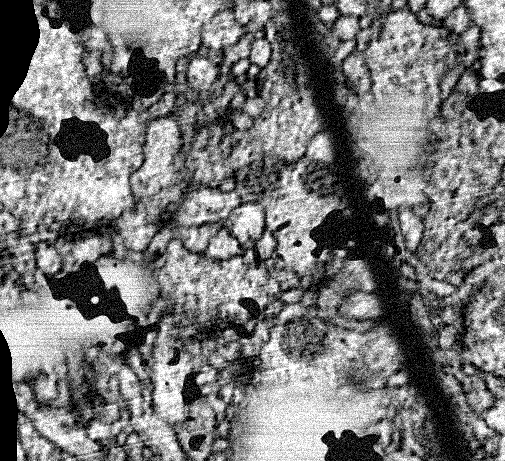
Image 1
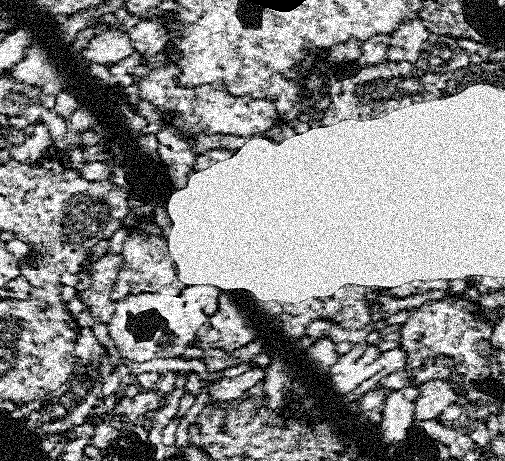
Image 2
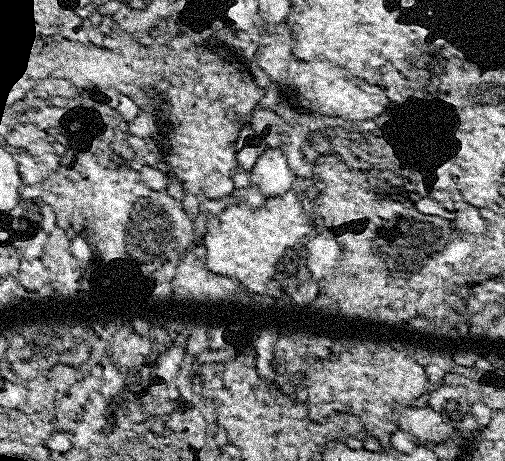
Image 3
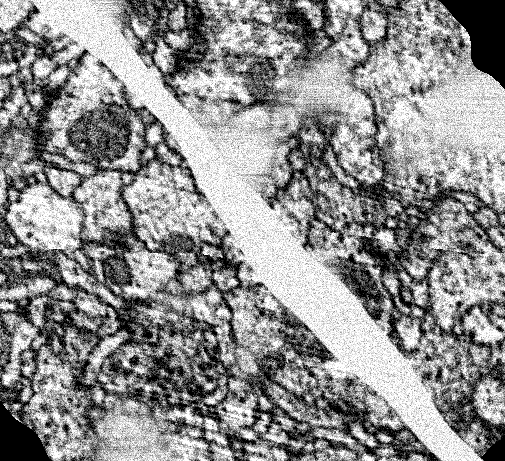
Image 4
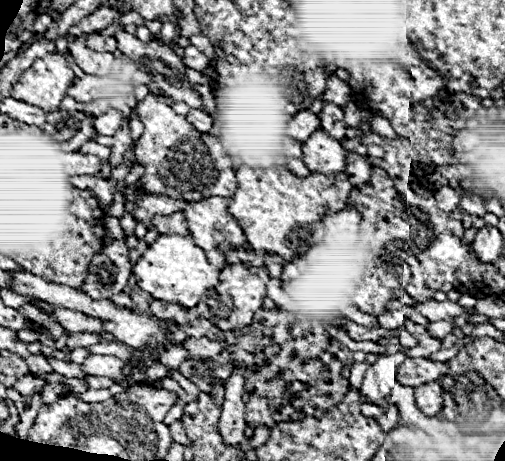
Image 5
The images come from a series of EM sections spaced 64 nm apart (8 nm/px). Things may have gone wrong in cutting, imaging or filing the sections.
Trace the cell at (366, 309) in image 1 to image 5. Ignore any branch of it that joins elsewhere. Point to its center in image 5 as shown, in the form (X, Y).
(175, 224)

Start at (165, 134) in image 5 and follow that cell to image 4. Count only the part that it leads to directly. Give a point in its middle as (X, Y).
(84, 121)

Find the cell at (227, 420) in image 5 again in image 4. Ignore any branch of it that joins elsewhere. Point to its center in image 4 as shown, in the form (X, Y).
(107, 346)

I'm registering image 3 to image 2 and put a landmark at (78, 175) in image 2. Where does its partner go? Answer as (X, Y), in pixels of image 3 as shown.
(142, 178)

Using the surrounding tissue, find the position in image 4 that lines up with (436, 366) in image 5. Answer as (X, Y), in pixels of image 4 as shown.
(274, 457)

